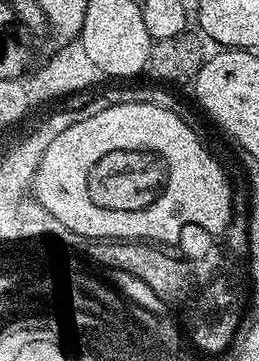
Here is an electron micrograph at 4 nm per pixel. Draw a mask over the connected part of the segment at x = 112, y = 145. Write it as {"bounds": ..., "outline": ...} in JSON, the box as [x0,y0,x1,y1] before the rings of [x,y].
{"bounds":[38,102,234,243],"outline":[[[118,102],[116,104],[105,104],[104,109],[84,117],[81,121],[66,124],[64,137],[52,145],[47,158],[42,159],[42,167],[38,170],[40,178],[40,197],[48,201],[51,213],[56,215],[61,230],[69,229],[80,237],[96,237],[92,239],[127,239],[136,243],[143,239],[148,243],[164,243],[160,241],[176,241],[180,232],[187,225],[197,225],[208,233],[223,234],[232,222],[234,212],[234,196],[232,197],[232,185],[224,174],[222,166],[216,162],[216,157],[200,142],[200,137],[183,121],[184,117],[174,111],[168,111],[163,107],[156,107],[154,103],[144,102]]]}

